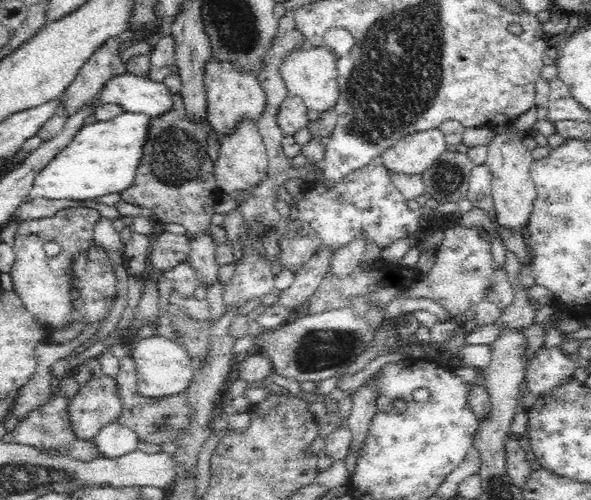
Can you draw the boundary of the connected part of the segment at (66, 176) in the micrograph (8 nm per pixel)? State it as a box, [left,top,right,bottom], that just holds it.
[27,111,150,200]

